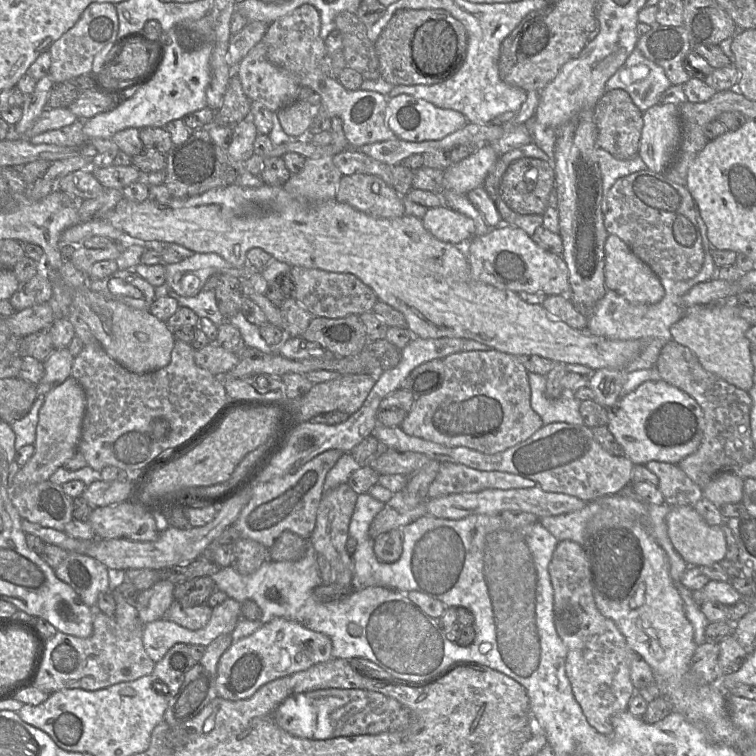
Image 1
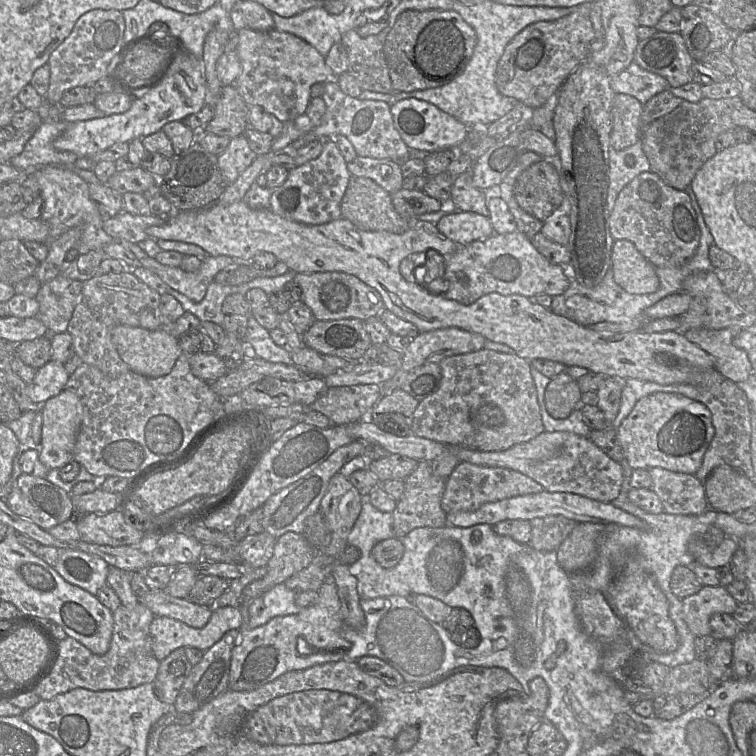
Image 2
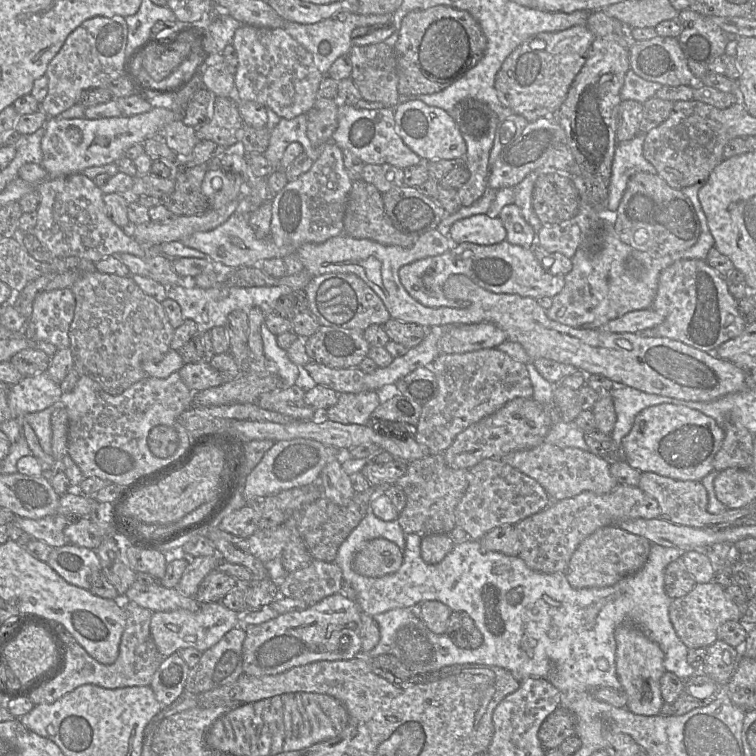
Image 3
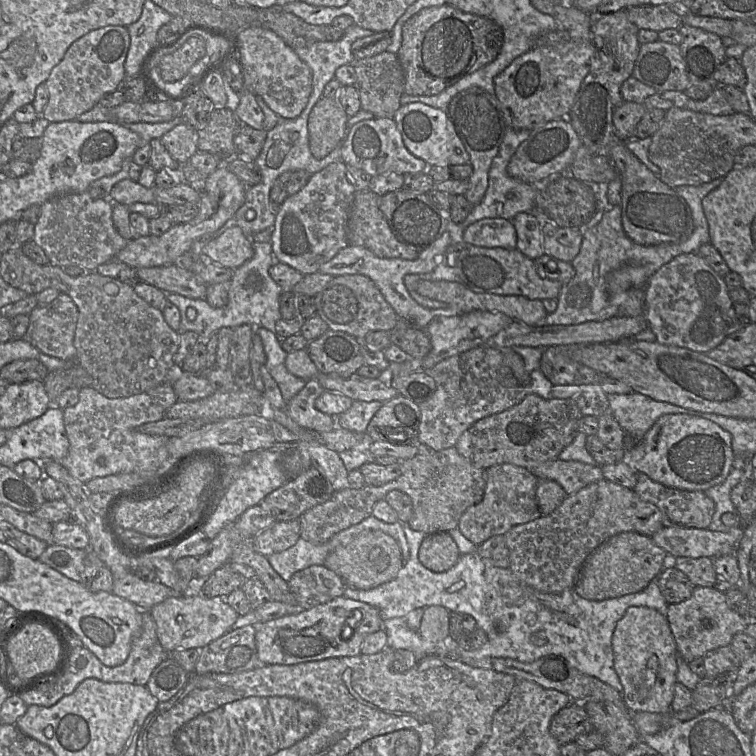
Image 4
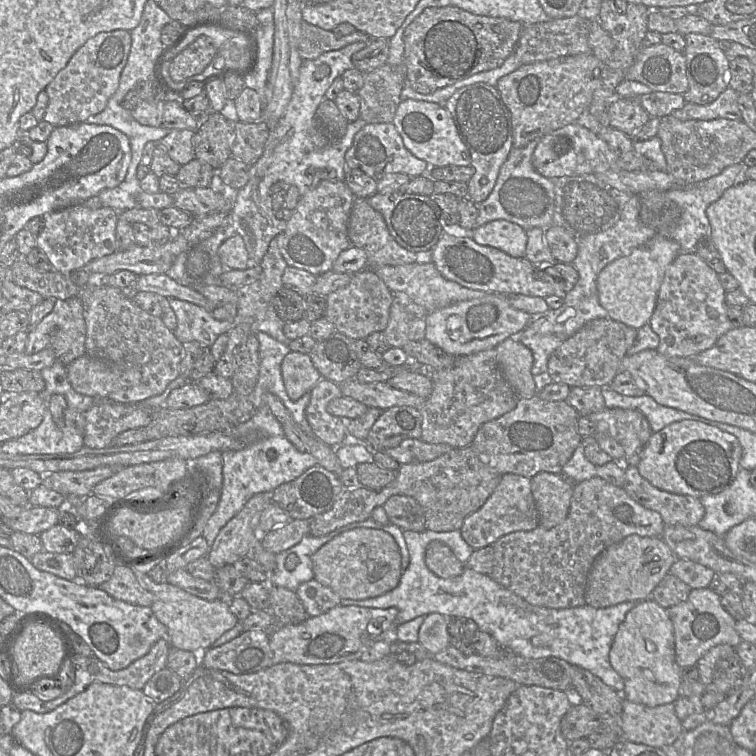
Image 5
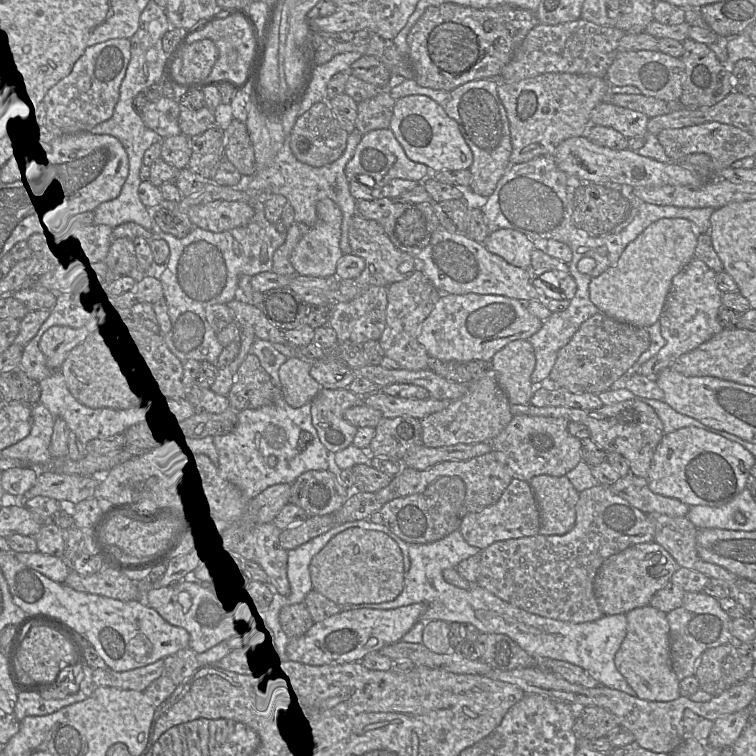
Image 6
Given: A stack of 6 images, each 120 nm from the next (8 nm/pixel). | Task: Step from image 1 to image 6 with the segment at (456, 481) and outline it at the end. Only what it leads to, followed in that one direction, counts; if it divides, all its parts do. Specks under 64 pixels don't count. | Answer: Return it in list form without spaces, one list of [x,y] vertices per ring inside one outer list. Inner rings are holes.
[[[513,478],[500,498],[484,509],[467,513],[459,531],[471,546],[484,550],[494,542],[539,534],[540,513],[529,481]]]

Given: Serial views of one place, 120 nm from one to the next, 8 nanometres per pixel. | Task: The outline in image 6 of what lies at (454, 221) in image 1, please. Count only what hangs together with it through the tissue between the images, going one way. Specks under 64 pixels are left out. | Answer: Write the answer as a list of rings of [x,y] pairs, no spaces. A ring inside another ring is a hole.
[[[499,229],[488,235],[483,246],[513,266],[531,269],[531,254],[535,247],[533,242],[521,232]]]

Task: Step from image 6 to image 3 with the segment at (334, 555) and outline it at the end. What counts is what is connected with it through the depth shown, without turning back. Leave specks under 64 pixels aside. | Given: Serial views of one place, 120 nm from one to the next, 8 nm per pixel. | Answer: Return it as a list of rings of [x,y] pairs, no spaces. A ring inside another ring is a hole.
[[[375,538],[355,553],[353,570],[363,576],[380,577],[396,572],[403,563],[403,551],[392,541]]]

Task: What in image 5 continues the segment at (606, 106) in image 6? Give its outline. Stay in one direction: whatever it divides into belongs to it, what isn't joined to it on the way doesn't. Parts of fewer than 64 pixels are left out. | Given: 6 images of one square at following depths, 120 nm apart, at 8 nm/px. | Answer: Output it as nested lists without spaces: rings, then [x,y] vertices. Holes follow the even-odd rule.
[[[618,98],[608,110],[609,125],[631,137],[651,118],[634,98]]]

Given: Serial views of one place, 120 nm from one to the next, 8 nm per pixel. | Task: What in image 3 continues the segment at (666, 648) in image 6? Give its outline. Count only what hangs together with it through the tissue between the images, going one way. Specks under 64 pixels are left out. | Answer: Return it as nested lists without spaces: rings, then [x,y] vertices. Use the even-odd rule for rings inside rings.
[[[629,623],[618,626],[614,637],[616,641],[616,672],[622,690],[627,694],[626,708],[639,715],[659,715],[664,704],[660,679],[666,672],[662,649],[656,642],[650,640],[638,628]]]

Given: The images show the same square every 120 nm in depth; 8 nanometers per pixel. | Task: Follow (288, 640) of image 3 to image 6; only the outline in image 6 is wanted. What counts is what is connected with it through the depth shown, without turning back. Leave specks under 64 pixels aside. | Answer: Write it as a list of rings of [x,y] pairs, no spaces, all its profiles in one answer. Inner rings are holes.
[[[414,603],[385,610],[363,608],[340,611],[322,621],[314,622],[301,637],[290,639],[290,658],[311,666],[360,662],[366,654],[402,641],[402,637],[420,619],[425,610],[426,604]]]

